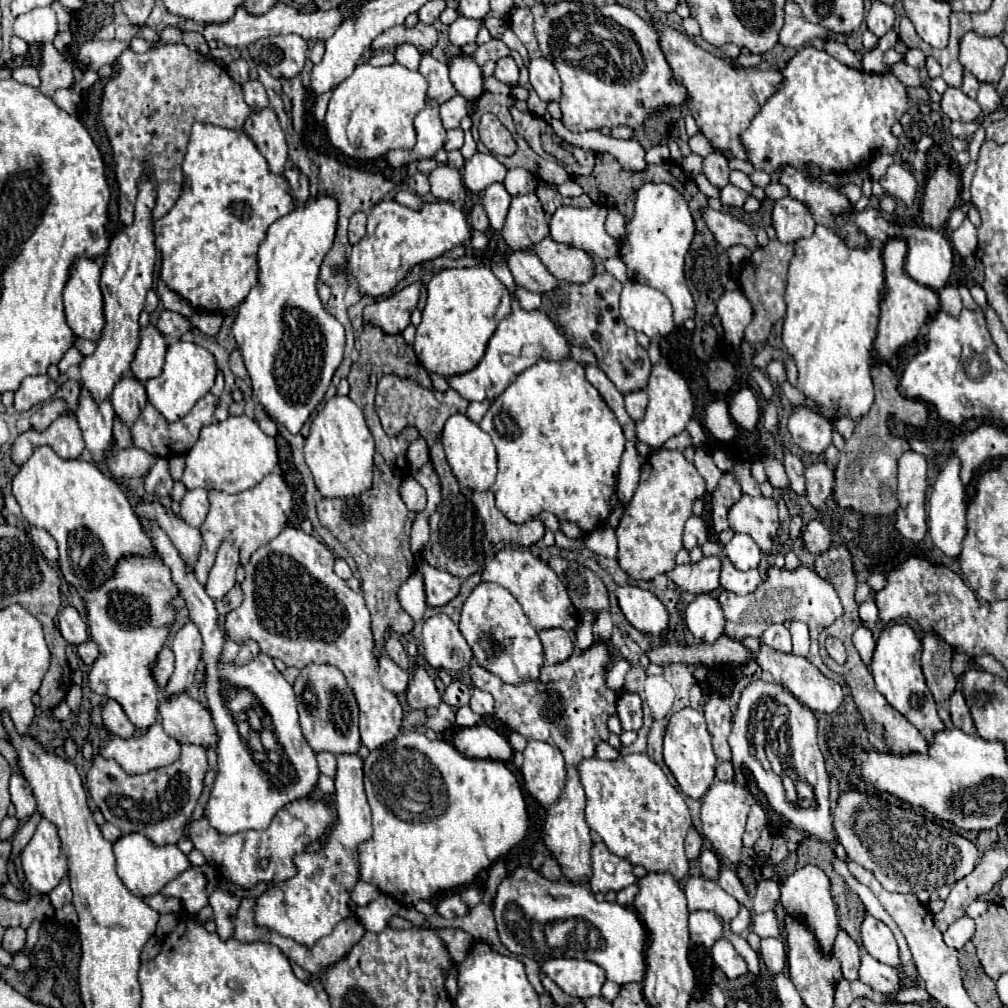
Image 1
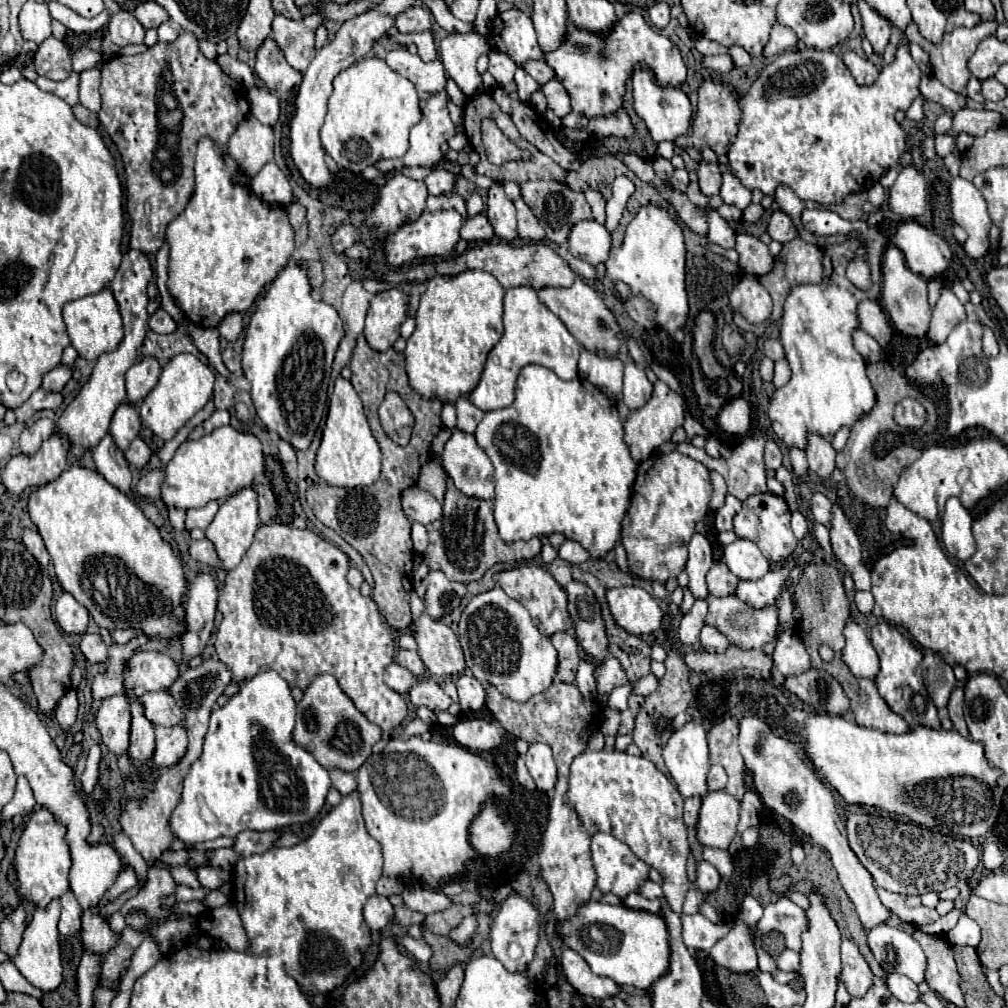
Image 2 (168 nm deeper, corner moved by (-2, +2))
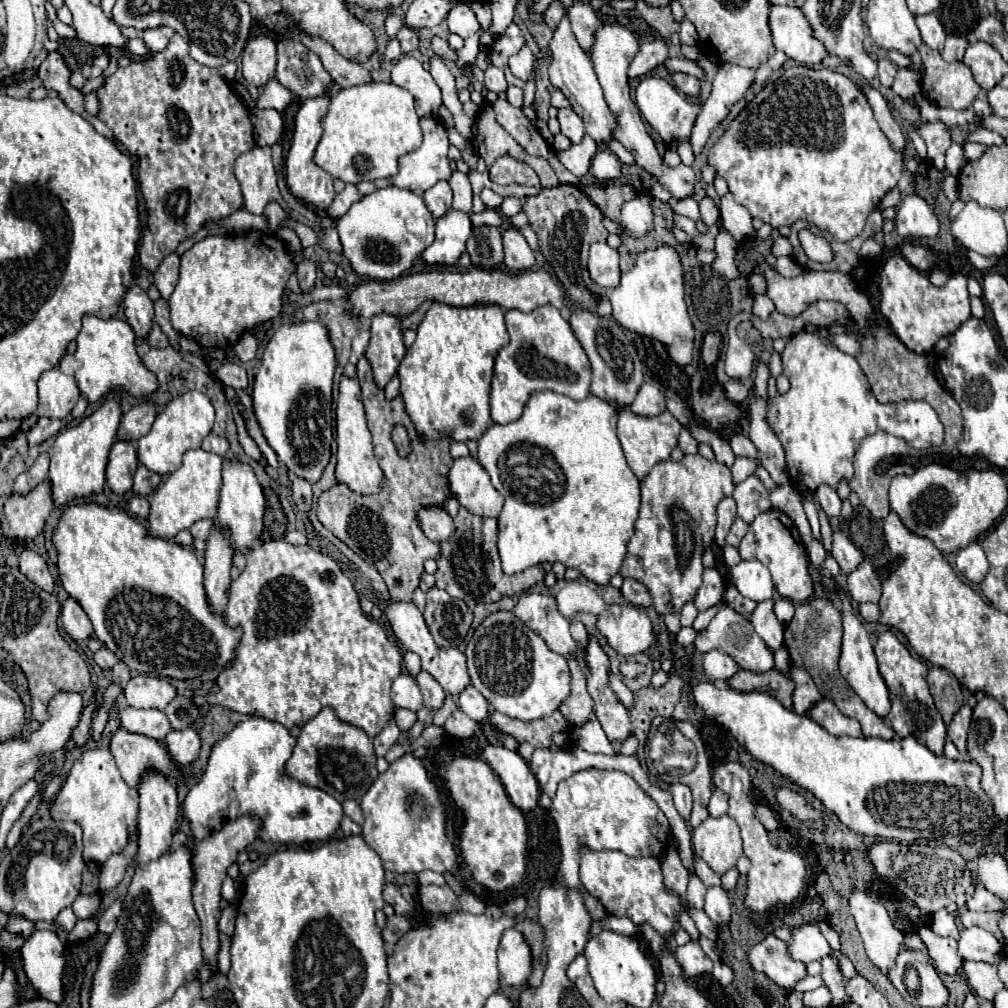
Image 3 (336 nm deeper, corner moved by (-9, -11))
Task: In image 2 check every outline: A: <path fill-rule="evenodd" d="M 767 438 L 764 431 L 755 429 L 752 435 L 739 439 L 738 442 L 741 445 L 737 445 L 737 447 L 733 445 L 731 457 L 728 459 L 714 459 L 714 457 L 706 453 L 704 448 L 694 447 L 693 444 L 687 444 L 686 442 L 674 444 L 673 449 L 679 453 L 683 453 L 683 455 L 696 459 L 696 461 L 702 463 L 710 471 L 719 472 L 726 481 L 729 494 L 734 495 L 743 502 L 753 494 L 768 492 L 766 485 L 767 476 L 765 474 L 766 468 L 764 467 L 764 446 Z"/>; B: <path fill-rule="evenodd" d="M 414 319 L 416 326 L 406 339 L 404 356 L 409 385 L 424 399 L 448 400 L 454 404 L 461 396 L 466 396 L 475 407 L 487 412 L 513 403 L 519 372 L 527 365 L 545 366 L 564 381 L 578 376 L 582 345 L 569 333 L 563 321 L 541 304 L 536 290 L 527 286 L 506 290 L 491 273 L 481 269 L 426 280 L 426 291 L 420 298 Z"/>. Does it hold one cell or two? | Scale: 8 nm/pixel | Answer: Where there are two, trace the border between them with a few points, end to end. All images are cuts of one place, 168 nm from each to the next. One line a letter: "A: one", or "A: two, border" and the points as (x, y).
A: one
B: two, border (506, 290), (503, 298), (503, 329), (500, 339), (488, 351), (478, 381), (465, 395)

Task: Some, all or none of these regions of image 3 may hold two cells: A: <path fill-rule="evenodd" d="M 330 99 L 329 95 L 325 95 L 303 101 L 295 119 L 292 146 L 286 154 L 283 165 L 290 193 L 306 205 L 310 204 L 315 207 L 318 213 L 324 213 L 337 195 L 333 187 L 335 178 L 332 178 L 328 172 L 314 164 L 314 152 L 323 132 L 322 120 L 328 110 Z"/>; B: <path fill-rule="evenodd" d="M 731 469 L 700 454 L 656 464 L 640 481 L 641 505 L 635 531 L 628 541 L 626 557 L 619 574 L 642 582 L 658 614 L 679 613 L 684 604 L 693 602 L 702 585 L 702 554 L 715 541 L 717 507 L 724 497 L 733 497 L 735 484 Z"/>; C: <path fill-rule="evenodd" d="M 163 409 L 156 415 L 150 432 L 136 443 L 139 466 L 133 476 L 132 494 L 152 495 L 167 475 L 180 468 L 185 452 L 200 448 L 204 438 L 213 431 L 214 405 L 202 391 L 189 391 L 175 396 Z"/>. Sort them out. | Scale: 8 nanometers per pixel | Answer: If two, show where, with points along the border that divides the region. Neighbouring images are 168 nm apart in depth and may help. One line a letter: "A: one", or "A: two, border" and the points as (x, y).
A: one
B: one
C: two, border (139, 464), (141, 463), (151, 471), (155, 471), (163, 478)

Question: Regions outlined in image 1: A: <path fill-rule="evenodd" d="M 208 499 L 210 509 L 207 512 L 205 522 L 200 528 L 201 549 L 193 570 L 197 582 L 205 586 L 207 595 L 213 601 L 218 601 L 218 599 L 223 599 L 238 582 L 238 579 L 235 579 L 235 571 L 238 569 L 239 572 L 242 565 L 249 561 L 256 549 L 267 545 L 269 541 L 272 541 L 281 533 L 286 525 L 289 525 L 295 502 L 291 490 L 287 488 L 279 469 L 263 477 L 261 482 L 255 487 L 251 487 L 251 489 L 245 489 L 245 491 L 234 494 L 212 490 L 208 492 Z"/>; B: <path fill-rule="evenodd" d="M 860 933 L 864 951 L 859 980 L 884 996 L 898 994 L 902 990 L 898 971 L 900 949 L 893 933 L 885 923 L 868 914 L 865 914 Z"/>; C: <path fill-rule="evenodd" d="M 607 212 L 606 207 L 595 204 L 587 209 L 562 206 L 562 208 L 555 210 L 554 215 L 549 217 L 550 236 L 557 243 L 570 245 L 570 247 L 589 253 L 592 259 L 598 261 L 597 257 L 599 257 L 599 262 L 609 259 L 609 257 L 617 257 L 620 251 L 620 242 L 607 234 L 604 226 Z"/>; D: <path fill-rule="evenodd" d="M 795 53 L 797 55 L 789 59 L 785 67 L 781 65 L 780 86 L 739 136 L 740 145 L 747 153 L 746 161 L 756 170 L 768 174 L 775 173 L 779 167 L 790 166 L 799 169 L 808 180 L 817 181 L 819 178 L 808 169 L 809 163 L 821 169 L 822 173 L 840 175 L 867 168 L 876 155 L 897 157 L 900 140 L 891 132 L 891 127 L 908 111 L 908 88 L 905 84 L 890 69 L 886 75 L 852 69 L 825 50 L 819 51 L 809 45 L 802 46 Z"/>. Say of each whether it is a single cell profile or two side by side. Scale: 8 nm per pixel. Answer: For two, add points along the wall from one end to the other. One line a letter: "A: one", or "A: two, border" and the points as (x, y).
A: two, border (241, 566), (236, 548), (228, 540), (223, 540), (216, 549), (205, 585)
B: two, border (864, 951), (875, 959), (897, 969)
C: one
D: one

